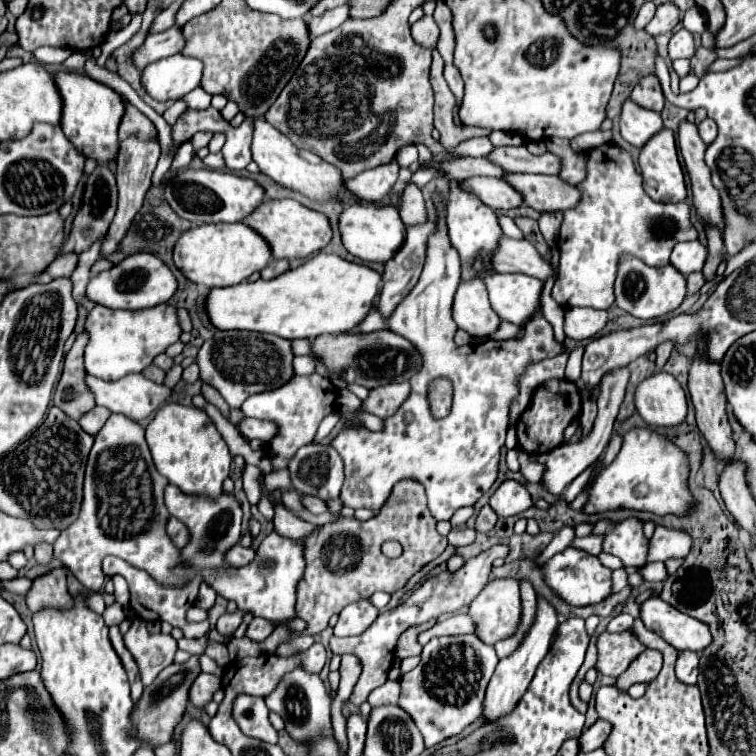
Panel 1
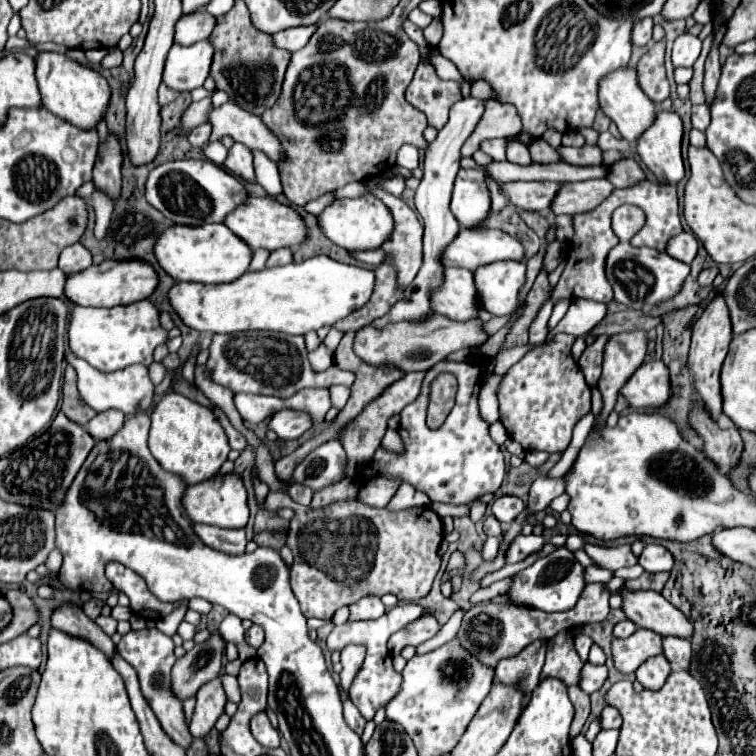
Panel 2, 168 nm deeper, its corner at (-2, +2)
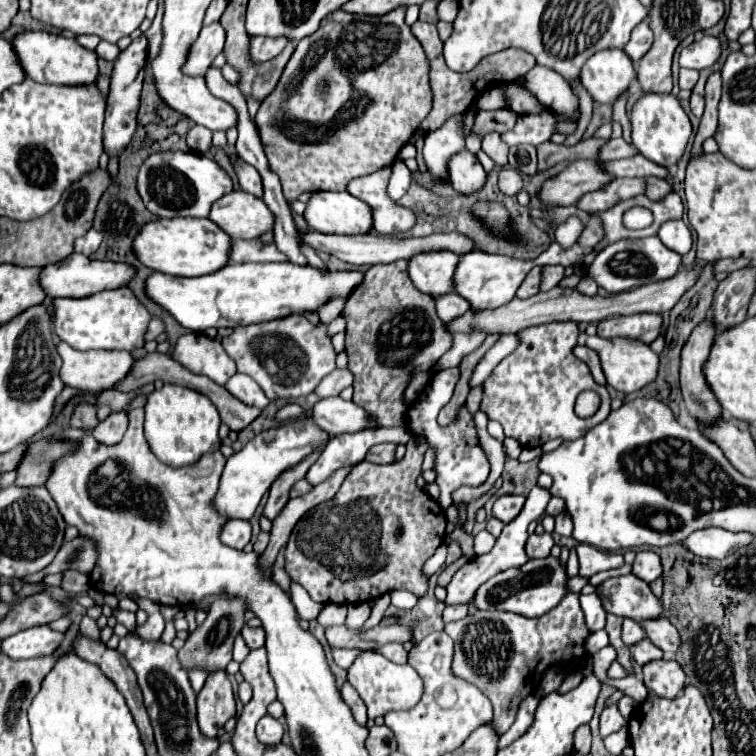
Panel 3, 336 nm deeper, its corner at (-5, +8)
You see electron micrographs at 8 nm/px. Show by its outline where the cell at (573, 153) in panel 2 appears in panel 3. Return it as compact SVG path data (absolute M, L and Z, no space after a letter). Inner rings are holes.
M612 138L600 150L600 160L612 162L612 160L622 160L622 158L632 158L634 154L636 154L636 150L624 138Z

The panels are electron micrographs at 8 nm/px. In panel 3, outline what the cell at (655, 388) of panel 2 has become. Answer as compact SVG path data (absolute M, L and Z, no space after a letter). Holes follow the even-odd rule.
M582 332L578 336L578 344L580 346L588 346L588 348L592 348L592 350L598 352L600 362L604 366L606 380L618 392L624 392L624 394L636 392L636 390L644 388L646 384L650 384L656 378L656 372L658 372L658 354L654 354L650 350L650 346L644 344L644 342L640 342L640 340L632 340L632 338L600 338L600 336L588 336L588 334Z

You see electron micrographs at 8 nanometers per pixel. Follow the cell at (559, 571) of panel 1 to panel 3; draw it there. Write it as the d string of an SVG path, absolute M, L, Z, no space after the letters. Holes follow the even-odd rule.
M542 558L542 560L528 560L520 568L508 568L488 582L484 582L474 596L474 606L480 610L504 610L514 612L526 618L538 618L546 614L566 596L566 570L560 566L558 558Z

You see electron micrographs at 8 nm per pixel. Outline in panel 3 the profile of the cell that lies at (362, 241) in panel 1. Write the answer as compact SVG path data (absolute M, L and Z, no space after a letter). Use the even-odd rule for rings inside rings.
M312 192L304 220L310 230L324 234L366 234L372 228L372 210L348 192Z

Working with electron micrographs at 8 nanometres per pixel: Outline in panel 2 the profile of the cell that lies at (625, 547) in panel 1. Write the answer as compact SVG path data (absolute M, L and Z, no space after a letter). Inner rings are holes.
M587 544L585 552L601 566L609 570L619 570L623 566L635 566L637 556L633 554L629 544L623 546L599 546L599 544Z

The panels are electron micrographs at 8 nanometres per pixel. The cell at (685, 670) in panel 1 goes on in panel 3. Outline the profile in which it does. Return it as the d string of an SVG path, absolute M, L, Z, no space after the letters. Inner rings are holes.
M662 616L662 618L652 618L652 620L644 620L640 622L646 636L650 638L652 644L656 644L660 650L664 650L666 654L674 654L680 646L680 634L678 630Z

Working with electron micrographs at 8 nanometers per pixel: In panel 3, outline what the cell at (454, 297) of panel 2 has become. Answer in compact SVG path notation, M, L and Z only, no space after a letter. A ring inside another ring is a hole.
M428 250L428 254L416 254L408 260L408 274L414 286L426 294L446 294L454 290L452 274L458 264L458 256L448 250Z

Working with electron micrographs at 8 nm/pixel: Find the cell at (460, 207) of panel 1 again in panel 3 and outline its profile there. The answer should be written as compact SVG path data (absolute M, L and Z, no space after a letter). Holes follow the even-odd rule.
M460 150L460 154L454 154L448 162L448 172L450 172L450 182L456 186L460 194L472 194L478 192L484 182L486 182L486 172L480 166L476 154L470 150Z

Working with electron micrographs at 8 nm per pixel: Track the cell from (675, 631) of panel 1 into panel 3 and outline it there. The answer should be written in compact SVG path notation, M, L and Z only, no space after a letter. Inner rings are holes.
M634 574L604 580L596 586L596 594L610 614L632 618L636 622L662 616L662 602L652 594L650 586Z

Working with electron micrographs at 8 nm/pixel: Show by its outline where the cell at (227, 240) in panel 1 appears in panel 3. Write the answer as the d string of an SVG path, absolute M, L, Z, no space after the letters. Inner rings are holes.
M156 218L136 234L132 252L150 270L170 276L204 276L228 264L230 238L208 218Z

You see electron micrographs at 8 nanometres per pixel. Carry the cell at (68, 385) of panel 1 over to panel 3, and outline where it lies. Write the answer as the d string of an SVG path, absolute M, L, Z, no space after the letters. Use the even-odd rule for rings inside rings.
M80 404L80 406L74 410L74 414L72 414L70 426L92 432L92 430L98 426L98 422L100 422L100 420L98 420L98 416L96 416L96 408L90 406L90 404Z

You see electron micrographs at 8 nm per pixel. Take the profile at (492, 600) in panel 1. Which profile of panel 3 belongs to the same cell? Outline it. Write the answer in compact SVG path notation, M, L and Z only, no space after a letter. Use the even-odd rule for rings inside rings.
M566 594L560 606L540 618L524 618L498 610L474 610L464 620L446 624L444 632L454 640L454 674L472 682L492 702L492 726L498 730L496 734L504 734L514 724L520 702L538 688L548 668L564 666L566 672L574 672L588 658L586 640L590 630L584 622L578 594Z

